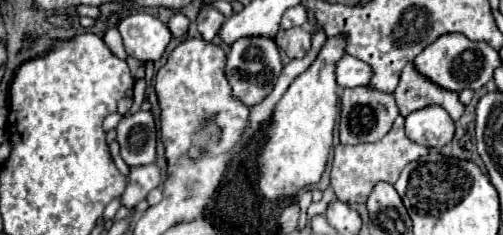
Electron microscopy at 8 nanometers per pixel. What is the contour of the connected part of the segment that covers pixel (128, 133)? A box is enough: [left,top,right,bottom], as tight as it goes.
[116,112,156,166]

